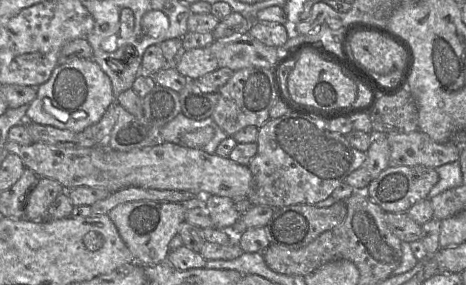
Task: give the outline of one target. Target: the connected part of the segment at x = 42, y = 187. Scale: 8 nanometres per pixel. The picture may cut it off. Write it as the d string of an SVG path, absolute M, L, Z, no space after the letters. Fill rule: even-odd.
M38 178L28 193L23 218L30 221L43 220L51 203L63 191L65 190L57 181L49 178Z

